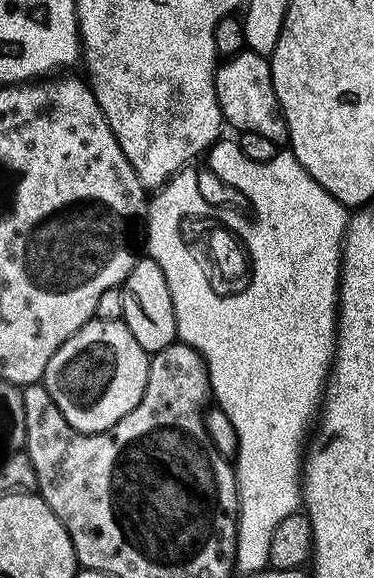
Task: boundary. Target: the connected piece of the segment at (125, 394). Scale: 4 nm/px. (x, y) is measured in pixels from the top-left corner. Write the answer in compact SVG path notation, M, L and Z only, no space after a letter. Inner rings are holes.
M93 319L76 330L48 358L40 383L60 406L60 414L78 432L107 432L138 405L148 382L150 356L132 338L132 330L121 320Z

